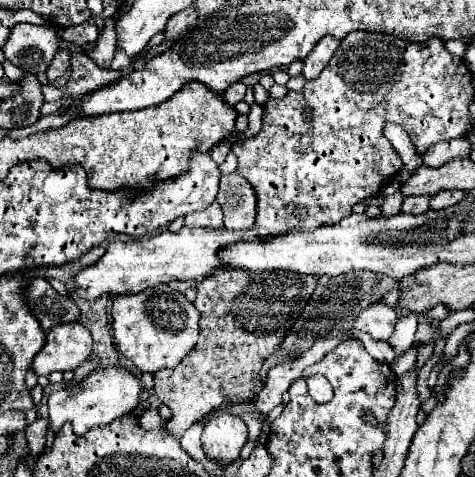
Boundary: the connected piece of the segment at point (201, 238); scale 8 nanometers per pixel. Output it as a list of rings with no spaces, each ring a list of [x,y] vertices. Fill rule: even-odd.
[[[181,227],[177,233],[163,231],[151,239],[143,241],[113,241],[107,249],[107,253],[99,259],[99,263],[79,271],[75,277],[77,293],[85,301],[95,301],[103,293],[111,295],[125,295],[125,293],[139,293],[147,287],[169,283],[169,281],[203,281],[217,269],[223,269],[225,265],[219,259],[219,251],[223,247],[229,247],[239,241],[253,241],[259,243],[265,237],[259,235],[255,227],[249,231],[231,231],[231,229],[209,229],[209,227]]]

